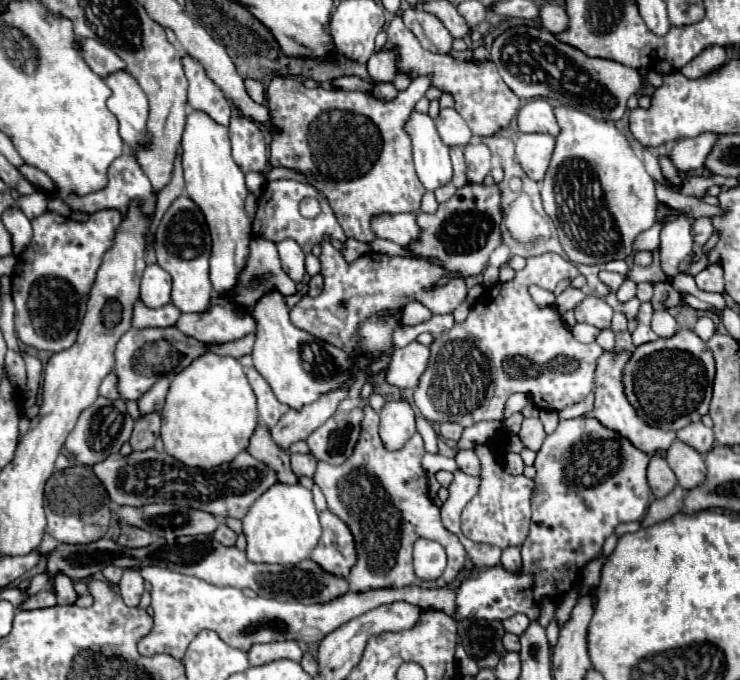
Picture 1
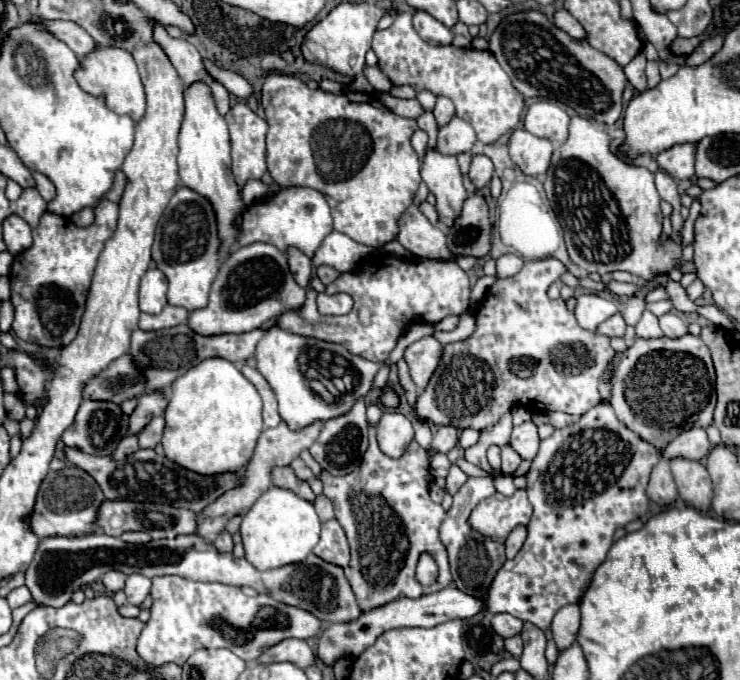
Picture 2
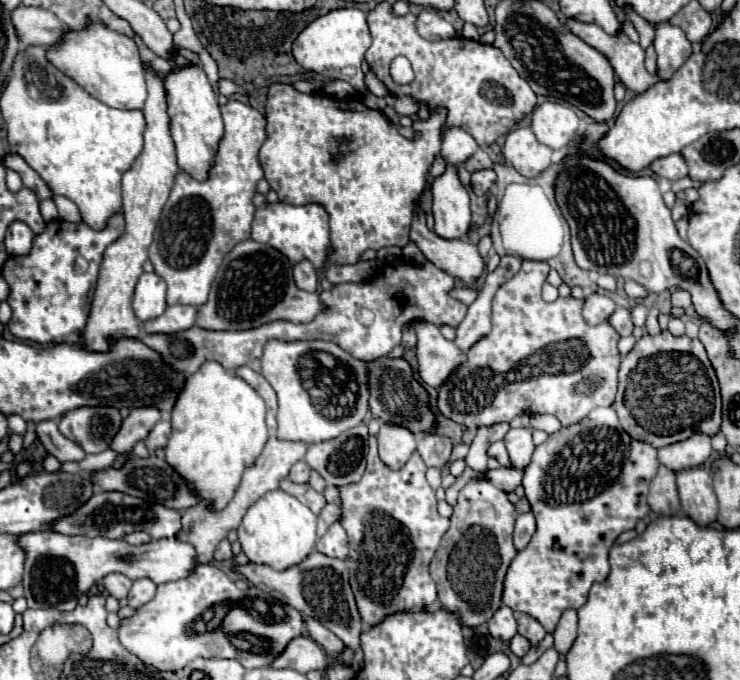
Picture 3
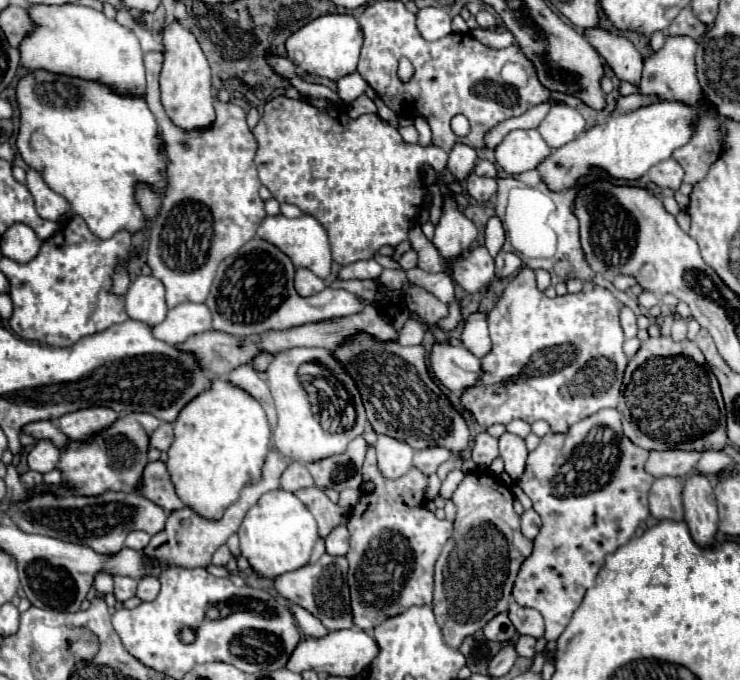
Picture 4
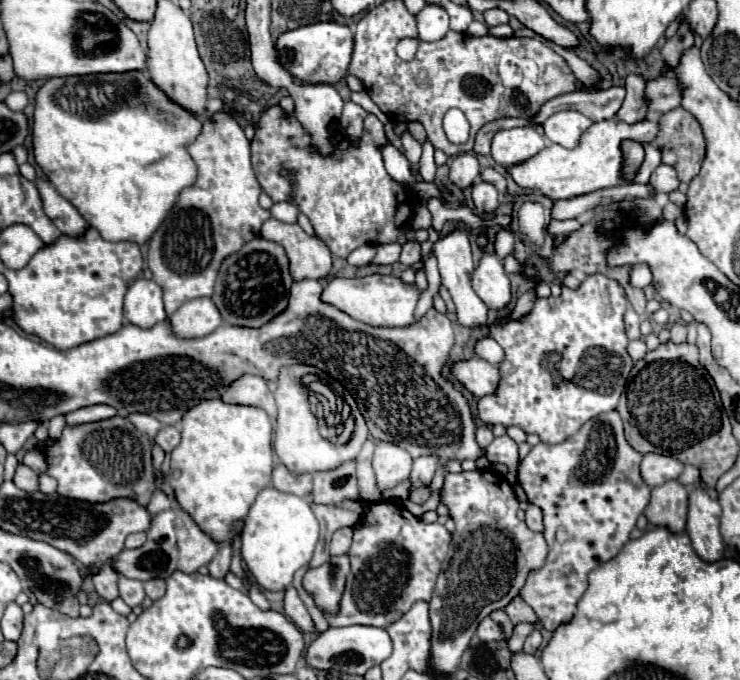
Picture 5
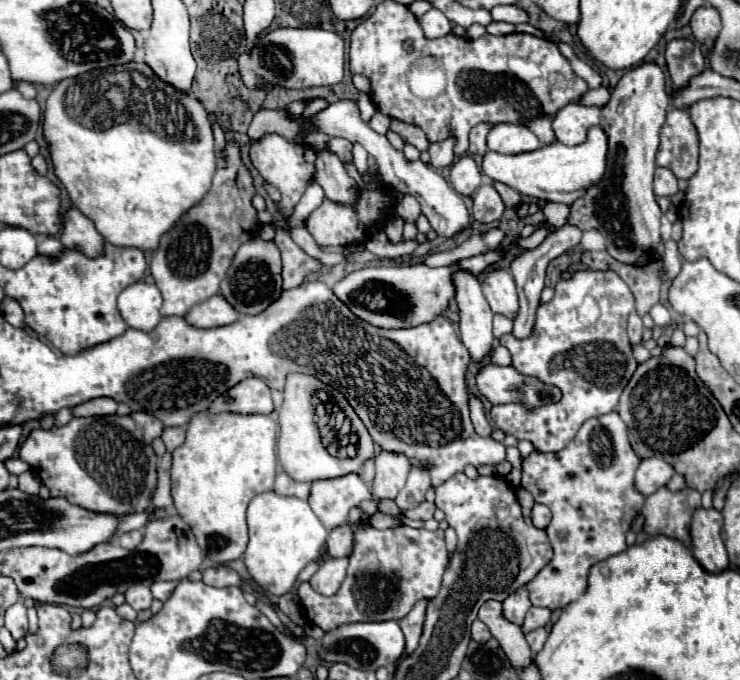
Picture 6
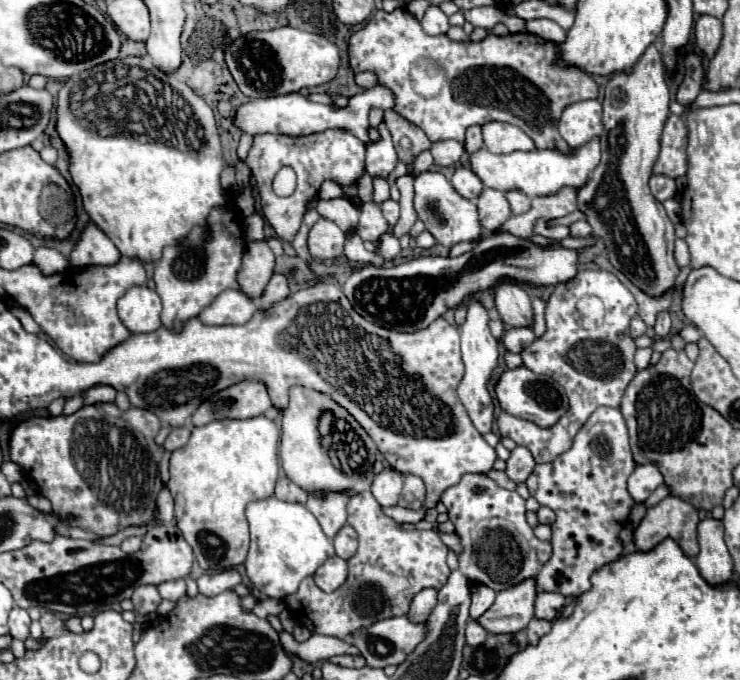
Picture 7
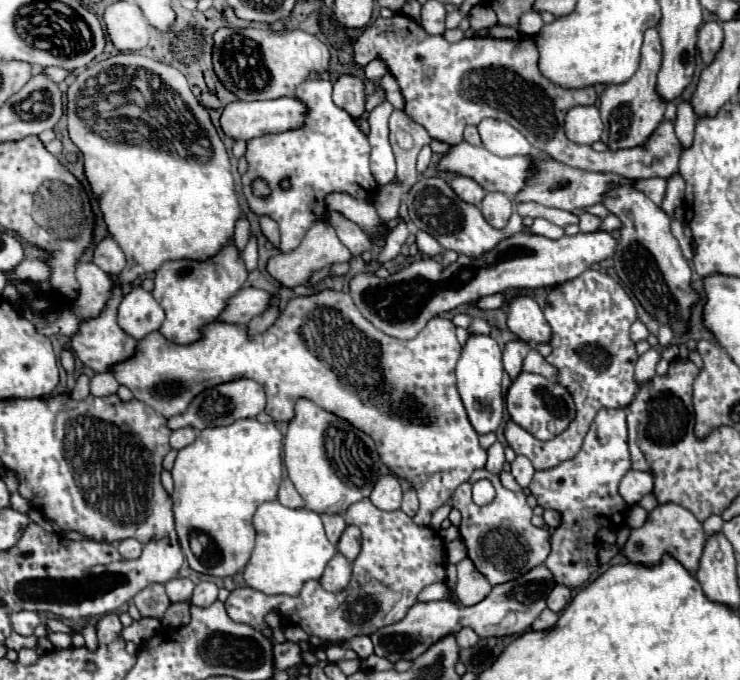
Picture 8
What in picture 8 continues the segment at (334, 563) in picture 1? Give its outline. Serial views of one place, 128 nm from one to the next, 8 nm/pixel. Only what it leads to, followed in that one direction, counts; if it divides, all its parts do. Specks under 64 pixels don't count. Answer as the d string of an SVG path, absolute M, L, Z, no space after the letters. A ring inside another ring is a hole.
M348 526L338 542L338 552L344 554L350 562L358 556L360 552L360 528L358 526Z

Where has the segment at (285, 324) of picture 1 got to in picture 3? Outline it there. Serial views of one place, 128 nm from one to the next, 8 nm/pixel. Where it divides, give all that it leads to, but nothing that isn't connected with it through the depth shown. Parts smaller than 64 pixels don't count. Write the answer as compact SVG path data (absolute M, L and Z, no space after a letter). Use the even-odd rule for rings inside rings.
M268 340L266 348L264 348L264 356L262 356L262 376L270 382L270 386L274 388L274 392L278 394L278 428L274 432L274 436L278 440L292 440L292 442L304 442L304 444L318 444L318 442L326 442L326 440L334 440L338 438L342 432L358 426L366 414L368 414L368 372L366 372L366 362L360 362L352 356L348 356L348 352L344 352L340 346L332 344L332 342L280 342L280 340ZM306 352L326 352L332 354L340 364L348 366L352 376L358 382L358 400L356 400L356 410L340 420L328 420L324 418L310 400L310 394L304 390L302 380L296 372L296 364L300 360L302 354Z

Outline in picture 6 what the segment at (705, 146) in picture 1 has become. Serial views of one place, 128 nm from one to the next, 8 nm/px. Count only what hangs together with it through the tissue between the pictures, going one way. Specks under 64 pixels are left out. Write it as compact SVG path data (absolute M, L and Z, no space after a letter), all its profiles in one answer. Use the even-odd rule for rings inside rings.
M656 168L654 176L654 194L656 196L674 196L678 192L676 176L668 168Z

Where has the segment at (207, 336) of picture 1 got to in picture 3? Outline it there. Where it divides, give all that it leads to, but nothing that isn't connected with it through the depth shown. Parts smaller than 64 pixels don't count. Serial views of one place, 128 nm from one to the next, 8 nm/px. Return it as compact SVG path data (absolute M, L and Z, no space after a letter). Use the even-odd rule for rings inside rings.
M244 240L220 264L208 302L200 306L200 328L208 330L248 330L274 320L288 320L294 324L312 322L326 306L320 294L310 294L296 288L292 280L292 264L276 248L256 240Z

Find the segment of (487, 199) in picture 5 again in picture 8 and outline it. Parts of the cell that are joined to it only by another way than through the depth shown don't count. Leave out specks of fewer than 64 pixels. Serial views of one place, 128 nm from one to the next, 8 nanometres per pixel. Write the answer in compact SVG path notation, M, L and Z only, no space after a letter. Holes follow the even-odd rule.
M488 192L480 202L480 210L488 220L488 224L492 224L494 228L504 228L510 214L514 212L514 206L510 198L504 196L502 192Z

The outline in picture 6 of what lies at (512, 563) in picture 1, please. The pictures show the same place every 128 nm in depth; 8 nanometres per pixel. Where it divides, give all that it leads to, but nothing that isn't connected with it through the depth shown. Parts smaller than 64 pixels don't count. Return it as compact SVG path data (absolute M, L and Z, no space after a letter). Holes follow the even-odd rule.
M534 504L534 508L532 508L532 524L536 528L546 528L548 522L550 522L550 518L552 518L552 512L550 512L548 506Z

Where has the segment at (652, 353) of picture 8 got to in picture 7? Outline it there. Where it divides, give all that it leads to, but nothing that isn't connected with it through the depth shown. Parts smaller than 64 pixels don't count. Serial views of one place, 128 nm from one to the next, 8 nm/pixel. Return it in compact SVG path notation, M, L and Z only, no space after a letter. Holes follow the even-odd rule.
M640 348L640 350L636 352L636 358L634 358L636 368L638 368L638 370L648 368L648 366L650 366L650 356L652 356L652 348Z

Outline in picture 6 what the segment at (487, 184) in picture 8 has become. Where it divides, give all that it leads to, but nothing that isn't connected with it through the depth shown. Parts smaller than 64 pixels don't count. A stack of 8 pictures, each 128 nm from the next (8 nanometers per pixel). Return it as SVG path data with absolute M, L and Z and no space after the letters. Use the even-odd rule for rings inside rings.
M600 126L590 128L588 140L578 146L566 146L562 142L552 142L532 152L522 154L498 154L486 152L482 158L480 170L494 182L502 182L522 196L530 196L544 202L564 202L572 204L576 198L584 196L584 192L600 180L606 168L606 152L608 152L608 138Z

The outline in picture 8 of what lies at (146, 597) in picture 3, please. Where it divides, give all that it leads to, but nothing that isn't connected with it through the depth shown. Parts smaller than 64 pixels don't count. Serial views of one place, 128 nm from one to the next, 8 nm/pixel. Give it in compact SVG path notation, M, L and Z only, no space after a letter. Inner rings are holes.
M172 578L166 582L166 594L172 602L190 600L192 590L194 590L194 582L190 578Z

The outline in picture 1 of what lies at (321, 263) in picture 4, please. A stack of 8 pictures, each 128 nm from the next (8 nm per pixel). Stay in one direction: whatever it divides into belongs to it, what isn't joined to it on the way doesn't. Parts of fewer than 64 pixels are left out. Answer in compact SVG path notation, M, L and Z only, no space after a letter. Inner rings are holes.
M274 180L274 182L266 182L266 188L262 192L262 196L258 198L258 210L256 210L256 216L252 220L252 234L254 236L260 236L264 240L270 240L274 244L286 240L286 238L292 238L298 242L298 246L310 254L312 252L312 246L320 244L324 236L330 236L330 238L336 238L340 242L346 240L340 224L336 222L336 216L328 204L328 200L324 200L324 196L312 186L312 184L306 184L306 182L298 182L298 180ZM306 196L314 196L320 200L320 206L322 206L322 212L316 216L316 218L304 218L298 210L298 204L302 202L302 198Z

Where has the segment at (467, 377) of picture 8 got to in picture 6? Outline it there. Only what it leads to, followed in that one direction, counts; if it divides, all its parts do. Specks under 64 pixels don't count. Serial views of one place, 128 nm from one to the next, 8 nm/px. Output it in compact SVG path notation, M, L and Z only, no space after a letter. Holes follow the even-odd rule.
M456 272L456 302L460 308L460 336L472 362L482 362L492 352L492 310L482 294L480 282L470 272ZM470 394L468 402L470 402L470 418L472 418L472 424L474 424L476 432L478 432L480 436L490 436L492 426L490 426L488 418L486 418L486 412L484 412L484 404L482 404L482 400L480 400L476 394Z

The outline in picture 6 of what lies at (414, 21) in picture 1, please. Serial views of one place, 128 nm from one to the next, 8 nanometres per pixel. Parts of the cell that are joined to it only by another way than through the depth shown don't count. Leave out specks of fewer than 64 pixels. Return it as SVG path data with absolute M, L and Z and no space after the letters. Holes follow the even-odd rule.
M432 8L428 10L422 18L420 18L420 26L424 30L424 34L428 38L440 38L440 36L446 36L450 34L452 30L452 24L450 20L444 16L444 12L440 12L438 8Z

